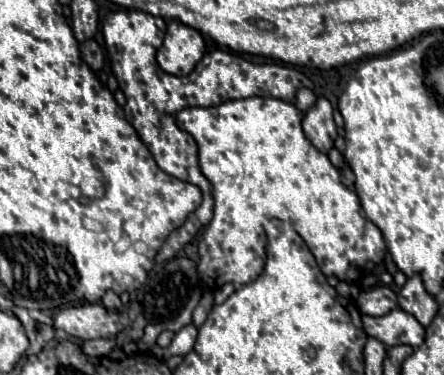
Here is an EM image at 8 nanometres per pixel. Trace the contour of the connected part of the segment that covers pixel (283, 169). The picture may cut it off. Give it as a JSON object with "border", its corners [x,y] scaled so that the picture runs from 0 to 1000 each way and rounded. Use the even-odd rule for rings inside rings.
{"border":[[[556,259],[498,275],[489,285],[426,285],[399,301],[399,339],[426,349],[448,387],[448,440],[457,467],[480,493],[480,589],[457,616],[448,643],[448,739],[475,771],[507,755],[552,760],[583,739],[599,688],[599,627],[583,587],[590,579],[655,589],[664,616],[682,632],[691,659],[714,691],[718,717],[732,733],[755,733],[764,749],[809,749],[827,717],[845,717],[872,680],[867,637],[849,600],[840,600],[813,563],[809,525],[795,483],[782,483],[741,429],[732,408],[718,408],[678,344],[682,301],[628,264]],[[592,472],[610,472],[610,483]]]}

